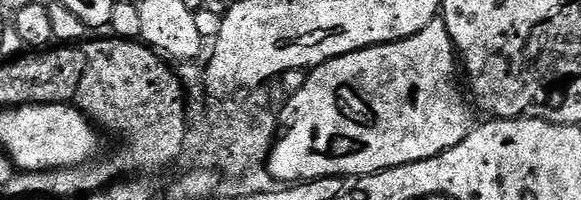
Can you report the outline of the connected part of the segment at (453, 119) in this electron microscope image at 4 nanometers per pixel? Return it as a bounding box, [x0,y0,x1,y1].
[266,19,474,183]

